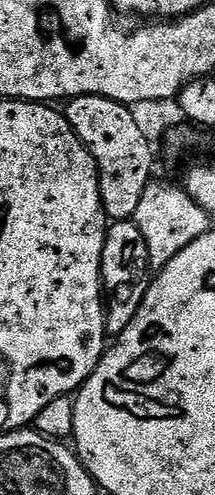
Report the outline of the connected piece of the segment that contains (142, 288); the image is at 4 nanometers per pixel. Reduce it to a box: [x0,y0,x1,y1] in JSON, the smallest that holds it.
[102,221,152,337]

